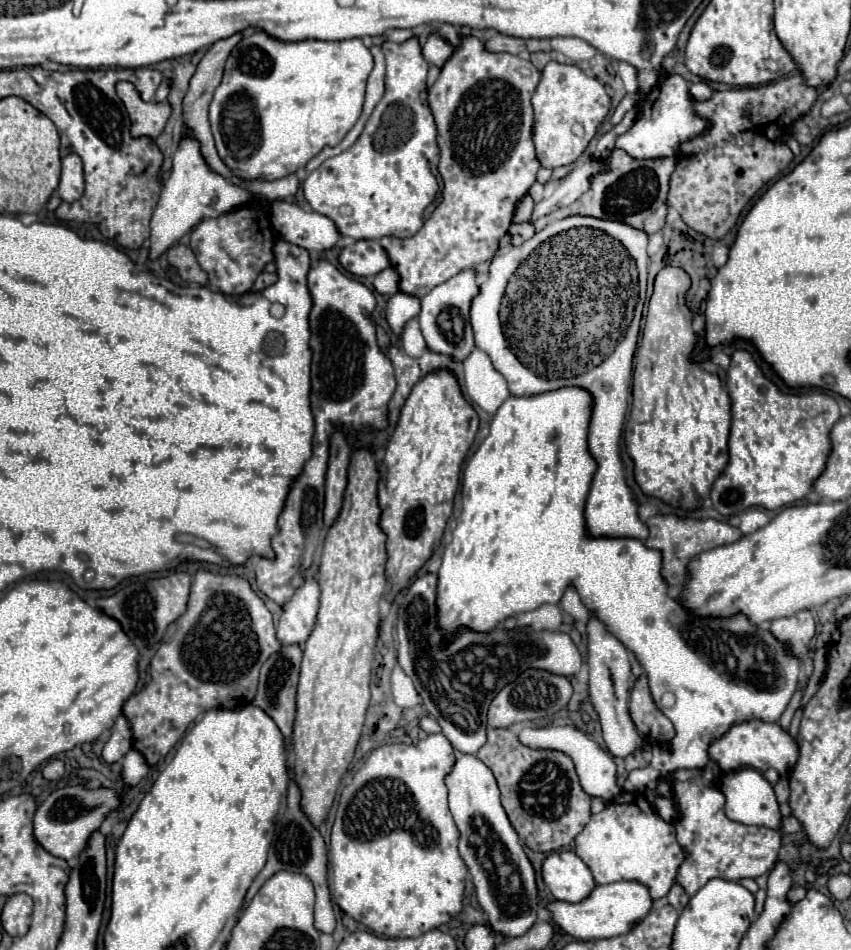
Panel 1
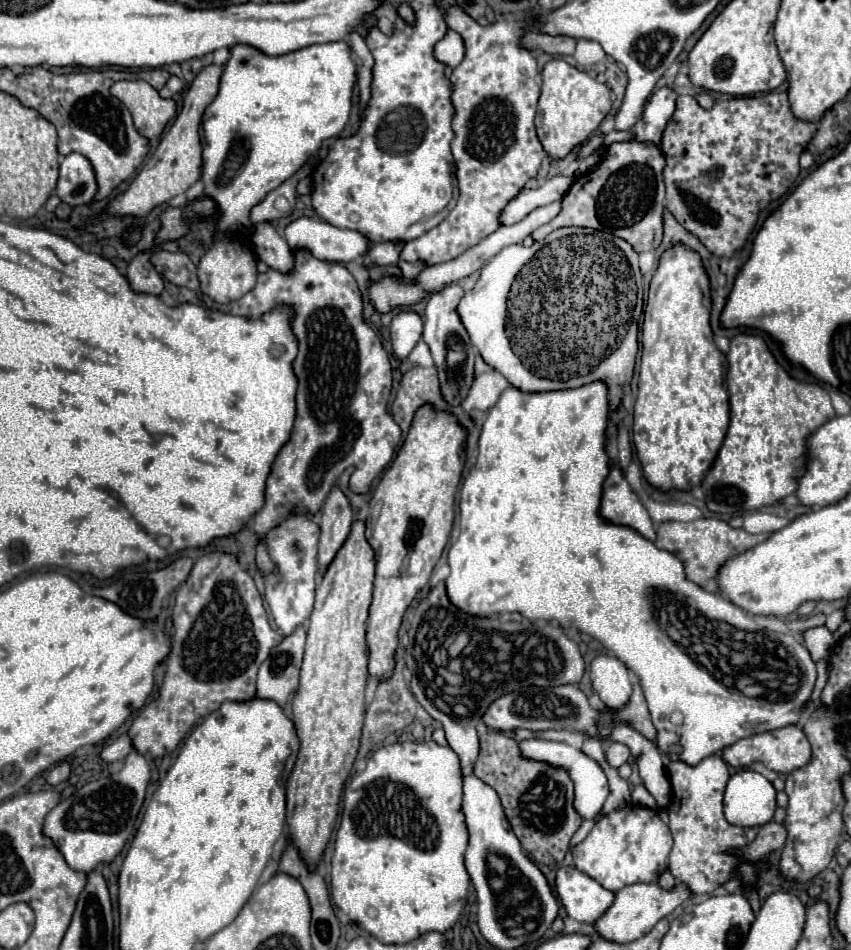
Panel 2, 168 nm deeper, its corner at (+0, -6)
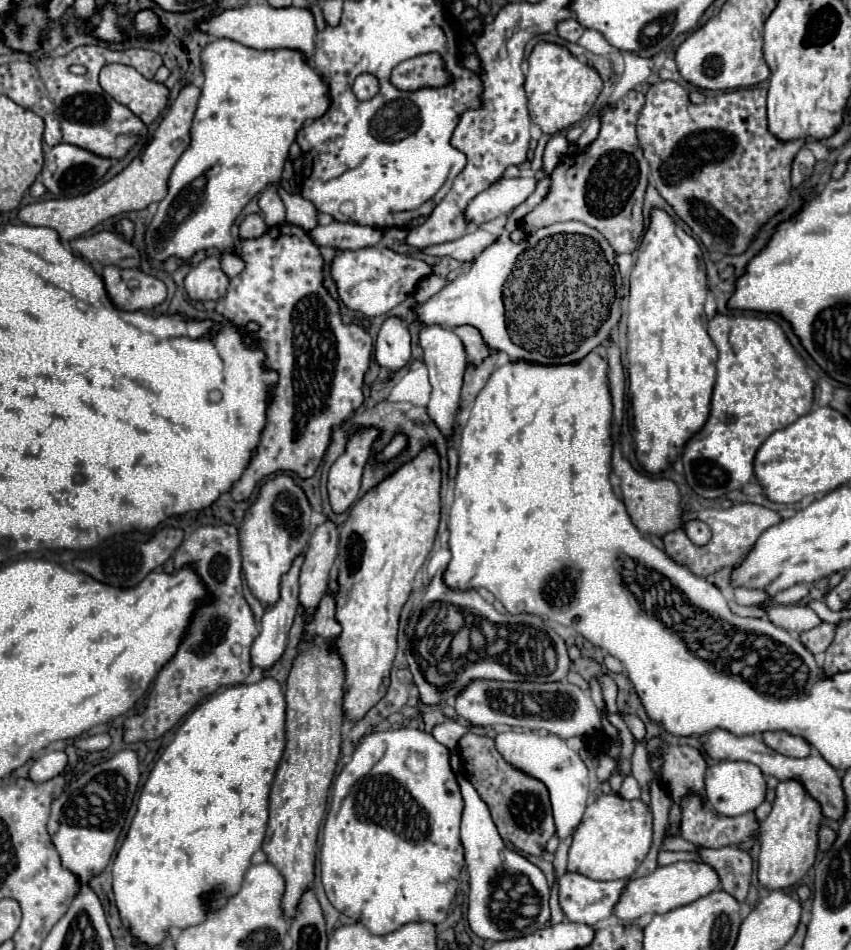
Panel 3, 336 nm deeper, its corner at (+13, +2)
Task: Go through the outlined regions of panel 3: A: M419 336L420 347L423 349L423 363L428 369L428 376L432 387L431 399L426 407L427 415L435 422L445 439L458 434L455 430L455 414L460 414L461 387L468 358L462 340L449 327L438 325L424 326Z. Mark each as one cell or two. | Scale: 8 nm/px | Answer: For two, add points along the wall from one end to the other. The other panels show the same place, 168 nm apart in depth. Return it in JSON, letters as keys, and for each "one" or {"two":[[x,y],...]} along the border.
{"A":"one"}

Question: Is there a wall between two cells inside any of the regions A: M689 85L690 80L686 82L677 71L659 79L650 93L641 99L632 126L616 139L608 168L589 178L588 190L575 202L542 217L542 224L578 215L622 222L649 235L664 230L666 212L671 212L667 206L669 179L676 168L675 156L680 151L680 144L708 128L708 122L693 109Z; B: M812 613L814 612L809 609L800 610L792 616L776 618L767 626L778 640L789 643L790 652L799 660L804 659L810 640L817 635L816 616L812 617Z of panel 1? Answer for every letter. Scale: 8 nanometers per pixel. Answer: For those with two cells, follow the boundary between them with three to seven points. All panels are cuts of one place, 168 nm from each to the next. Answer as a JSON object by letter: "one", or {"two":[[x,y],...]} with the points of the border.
{"A":{"two":[[615,148],[623,149],[636,158],[674,157]]},"B":"one"}

